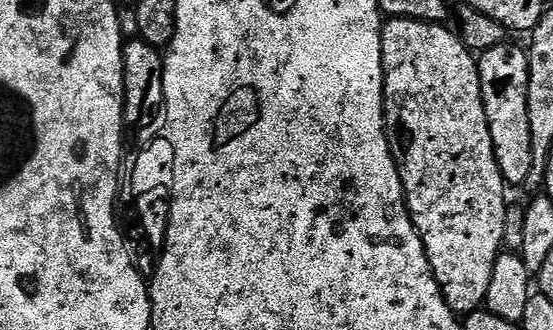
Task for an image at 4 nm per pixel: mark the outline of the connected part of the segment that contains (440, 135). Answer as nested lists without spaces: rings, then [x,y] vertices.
[[[391,18],[382,25],[382,52],[383,52],[383,122],[387,134],[387,145],[395,158],[395,165],[399,168],[399,180],[403,184],[403,198],[407,206],[407,215],[410,216],[415,231],[423,240],[423,253],[427,256],[431,274],[443,294],[443,301],[456,314],[470,314],[484,307],[489,288],[489,278],[493,274],[495,260],[501,255],[499,248],[499,228],[495,225],[495,215],[499,212],[499,195],[505,189],[505,181],[499,172],[495,161],[495,152],[491,148],[491,135],[487,126],[487,119],[483,110],[483,99],[479,86],[479,69],[476,57],[468,50],[458,35],[451,32],[442,23],[429,24],[426,20],[401,20]]]

